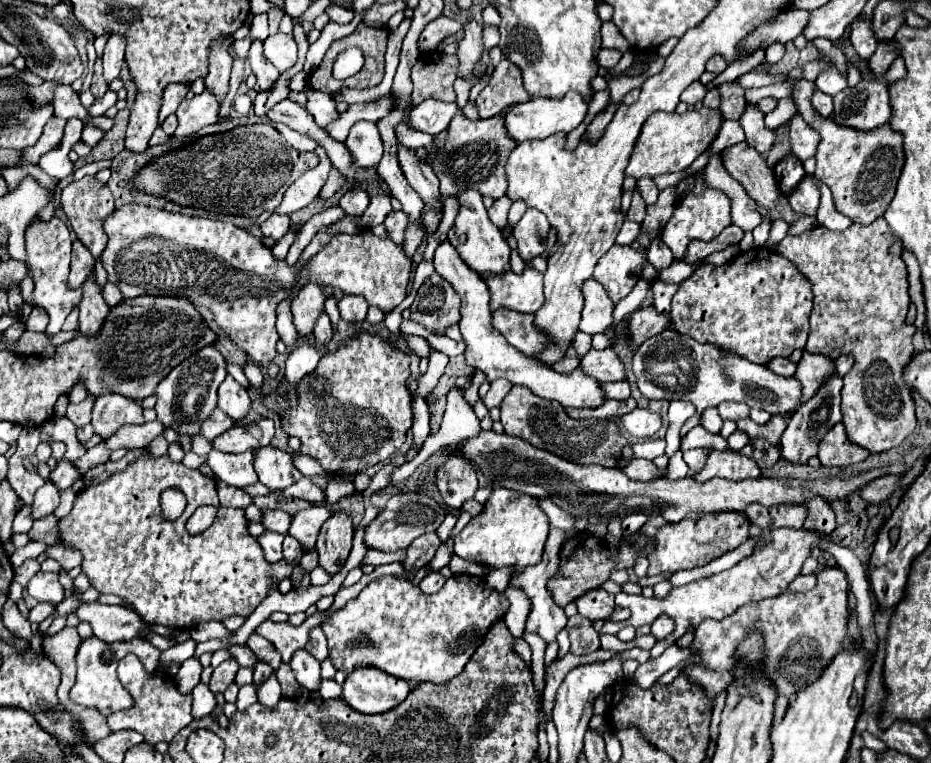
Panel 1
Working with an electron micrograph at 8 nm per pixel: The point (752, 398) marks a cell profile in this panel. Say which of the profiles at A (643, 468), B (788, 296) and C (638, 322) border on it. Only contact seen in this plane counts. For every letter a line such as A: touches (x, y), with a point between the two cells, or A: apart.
A: apart
B: touches (717, 347)
C: touches (653, 335)

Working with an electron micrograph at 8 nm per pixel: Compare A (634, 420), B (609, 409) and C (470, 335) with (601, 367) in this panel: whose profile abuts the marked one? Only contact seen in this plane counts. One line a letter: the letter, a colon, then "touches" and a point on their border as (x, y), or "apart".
A: apart
B: apart
C: touches (589, 374)

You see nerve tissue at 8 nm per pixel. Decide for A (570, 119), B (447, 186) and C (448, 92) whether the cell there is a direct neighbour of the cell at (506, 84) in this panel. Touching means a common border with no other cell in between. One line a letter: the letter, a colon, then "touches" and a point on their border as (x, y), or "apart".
A: touches (521, 102)
B: touches (497, 114)
C: apart

